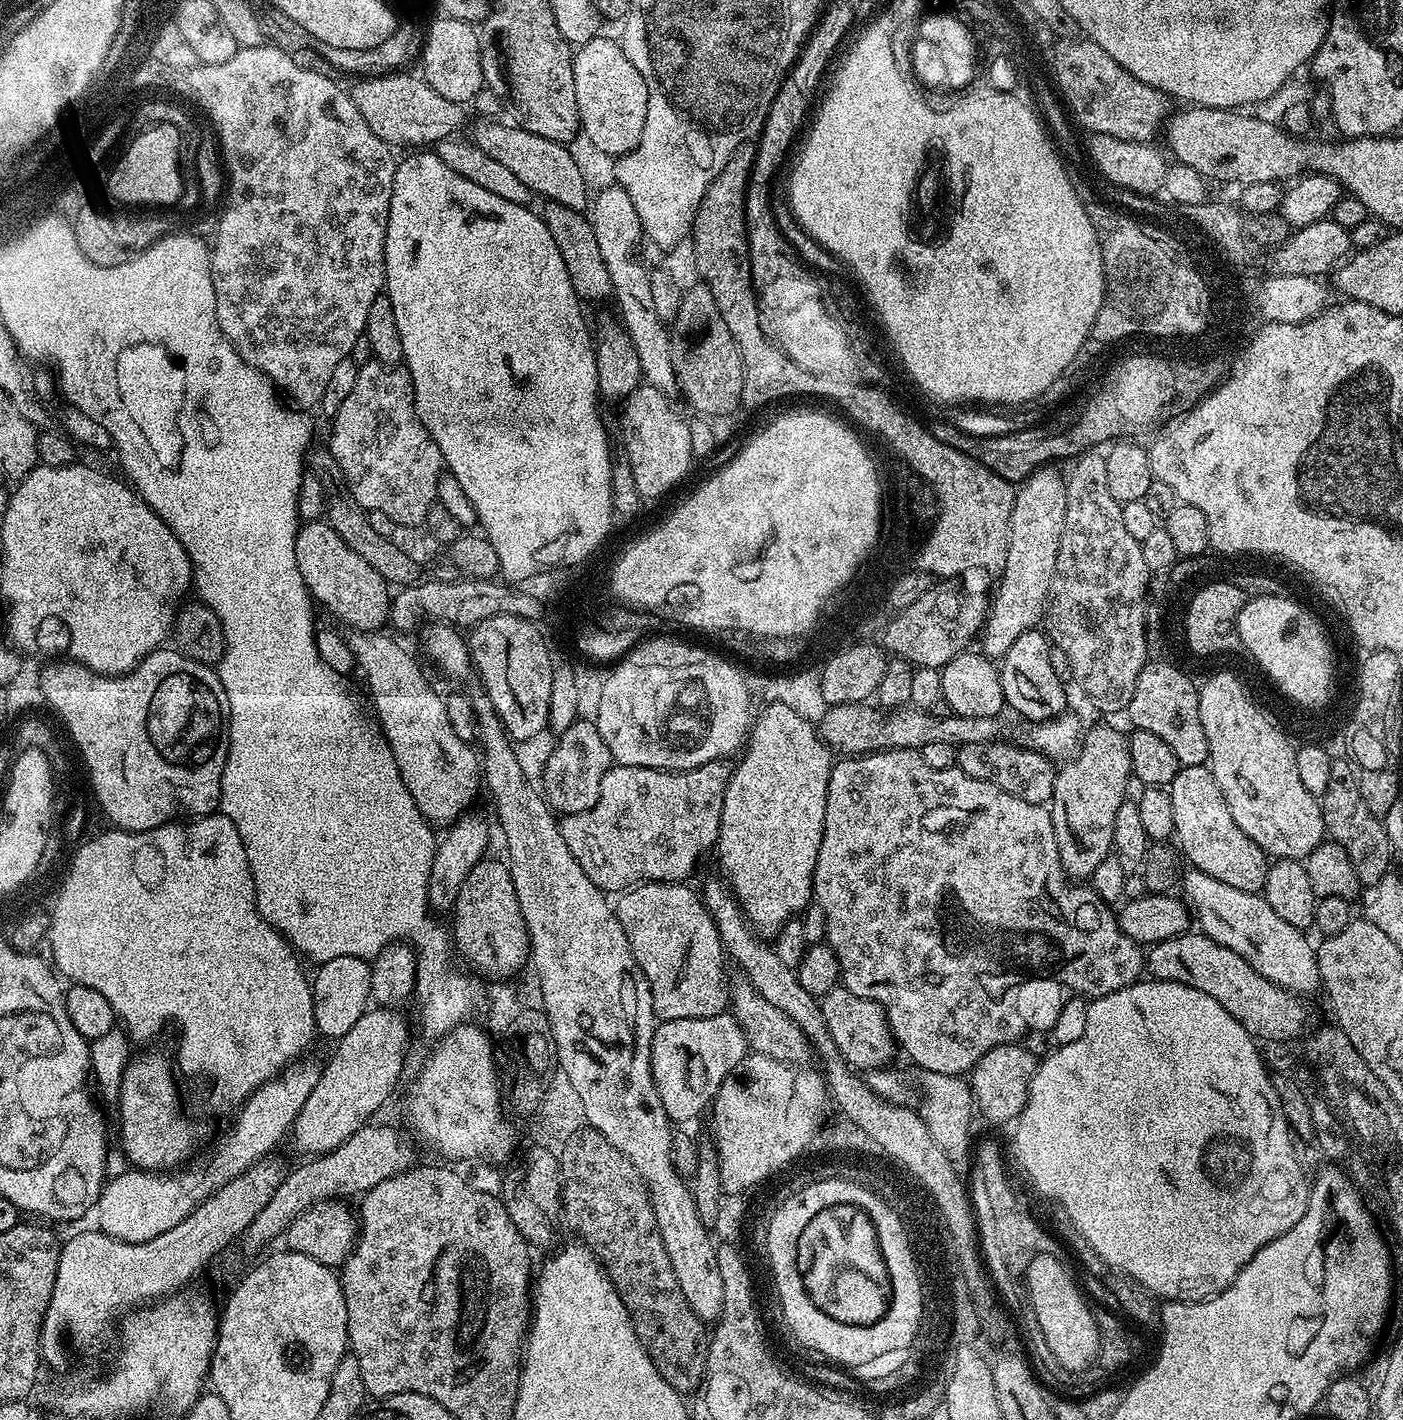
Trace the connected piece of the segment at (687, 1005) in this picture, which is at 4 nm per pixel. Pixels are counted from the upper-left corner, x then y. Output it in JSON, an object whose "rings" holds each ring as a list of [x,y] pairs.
{"rings":[[[653,882],[651,884],[638,884],[635,888],[627,889],[619,897],[620,901],[615,901],[614,911],[618,922],[624,928],[624,933],[628,939],[628,945],[630,950],[634,954],[634,958],[638,962],[638,966],[642,970],[642,974],[646,978],[646,982],[650,986],[652,991],[652,1005],[656,1011],[657,1021],[661,1020],[673,1020],[674,1018],[710,1018],[711,1016],[717,1016],[726,1011],[730,1004],[730,996],[726,991],[726,984],[724,988],[724,980],[720,977],[720,967],[723,966],[724,960],[726,962],[726,953],[724,951],[724,944],[720,940],[720,935],[716,929],[716,922],[713,920],[710,913],[708,913],[708,907],[705,906],[703,899],[692,888],[687,888],[687,883],[681,882],[679,884],[661,884],[659,882]]]}

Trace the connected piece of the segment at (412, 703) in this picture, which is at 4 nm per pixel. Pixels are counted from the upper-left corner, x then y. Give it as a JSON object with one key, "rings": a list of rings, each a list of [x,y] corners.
{"rings":[[[352,630],[347,633],[346,639],[356,659],[356,668],[368,675],[368,692],[372,695],[372,704],[376,707],[377,718],[380,719],[379,731],[402,774],[402,782],[406,782],[406,790],[410,790],[425,820],[436,826],[451,825],[471,809],[468,807],[475,802],[476,791],[481,791],[482,764],[478,759],[477,749],[469,741],[454,734],[450,718],[446,718],[445,697],[439,696],[432,689],[432,684],[424,677],[419,662],[398,641],[391,640],[390,637],[383,636],[384,634],[380,630],[375,632]]]}

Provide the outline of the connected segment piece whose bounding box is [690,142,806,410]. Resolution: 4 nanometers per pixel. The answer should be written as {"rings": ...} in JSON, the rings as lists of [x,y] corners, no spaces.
{"rings":[[[752,142],[738,146],[730,162],[722,166],[722,174],[718,174],[718,178],[710,182],[692,223],[690,245],[692,244],[692,256],[696,259],[696,268],[700,271],[699,279],[707,284],[710,294],[714,294],[718,310],[726,321],[730,334],[734,334],[734,342],[740,351],[740,361],[744,363],[744,396],[747,397],[748,404],[753,404],[760,410],[771,400],[804,394],[806,370],[799,368],[780,345],[770,339],[760,317],[757,289],[752,286],[748,228],[744,211],[756,147]]]}

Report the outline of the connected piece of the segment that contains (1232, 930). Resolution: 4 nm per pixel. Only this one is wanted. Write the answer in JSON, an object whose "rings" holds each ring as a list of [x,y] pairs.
{"rings":[[[1195,870],[1184,872],[1182,882],[1183,878],[1182,899],[1194,917],[1195,927],[1204,935],[1226,946],[1226,950],[1234,950],[1234,954],[1246,958],[1262,978],[1280,988],[1307,994],[1321,987],[1314,944],[1304,937],[1307,935],[1301,929],[1278,918],[1260,892],[1234,890],[1234,886],[1226,886],[1226,882],[1218,882],[1218,878],[1210,878],[1210,874]]]}

